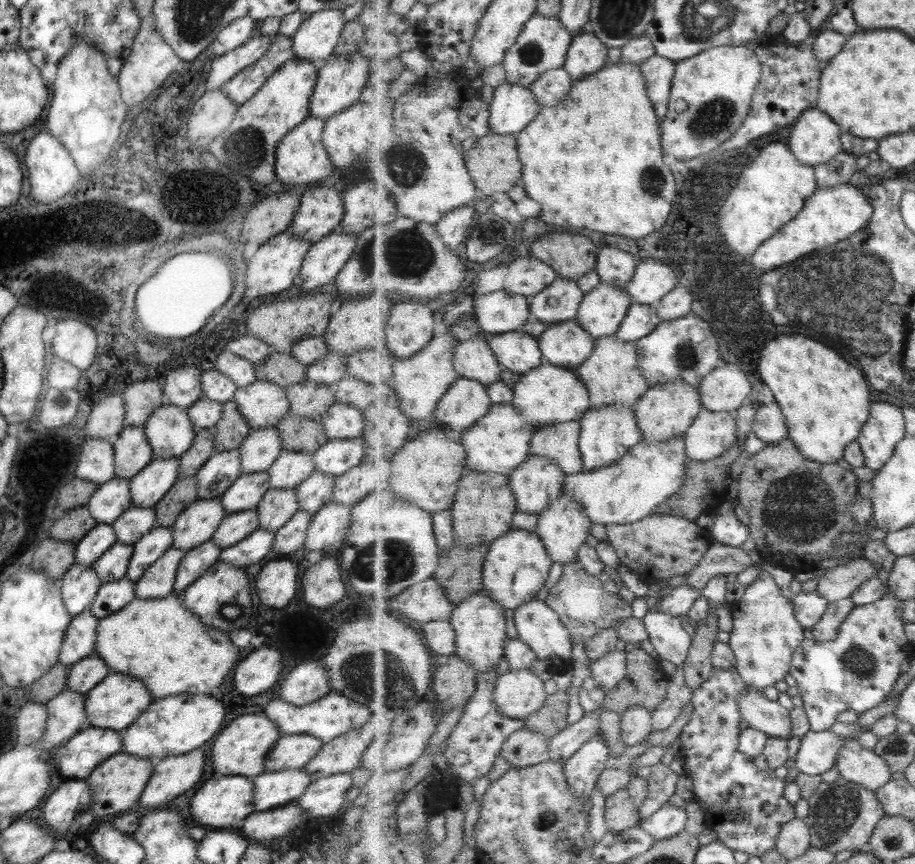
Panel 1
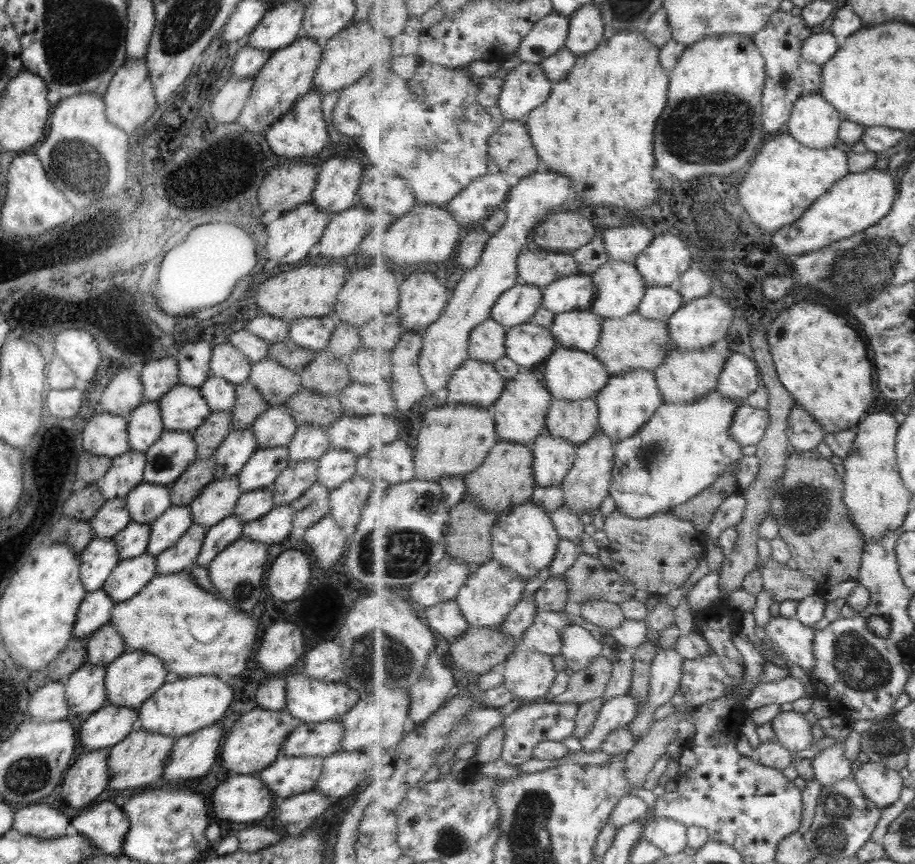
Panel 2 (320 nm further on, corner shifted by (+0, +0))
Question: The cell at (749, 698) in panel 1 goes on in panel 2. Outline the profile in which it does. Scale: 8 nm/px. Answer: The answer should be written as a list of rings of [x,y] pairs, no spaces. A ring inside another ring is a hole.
[[[793,710],[779,712],[771,724],[776,732],[776,740],[792,752],[807,750],[813,744],[813,732],[809,720],[803,713]]]

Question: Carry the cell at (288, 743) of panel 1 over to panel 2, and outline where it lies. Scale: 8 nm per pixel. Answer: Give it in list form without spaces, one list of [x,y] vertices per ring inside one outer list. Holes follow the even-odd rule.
[[[340,722],[300,723],[287,735],[280,754],[325,758],[340,750],[343,733]]]

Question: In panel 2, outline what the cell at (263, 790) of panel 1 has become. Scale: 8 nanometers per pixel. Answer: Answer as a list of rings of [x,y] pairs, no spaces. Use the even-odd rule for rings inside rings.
[[[283,754],[273,764],[261,770],[257,776],[276,798],[286,799],[315,789],[317,779],[322,773],[324,758],[303,756],[285,756]]]

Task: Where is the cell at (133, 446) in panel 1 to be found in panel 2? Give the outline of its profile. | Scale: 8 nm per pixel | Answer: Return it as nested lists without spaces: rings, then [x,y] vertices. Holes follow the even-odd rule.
[[[143,400],[127,418],[130,449],[145,453],[163,432],[158,404]]]

